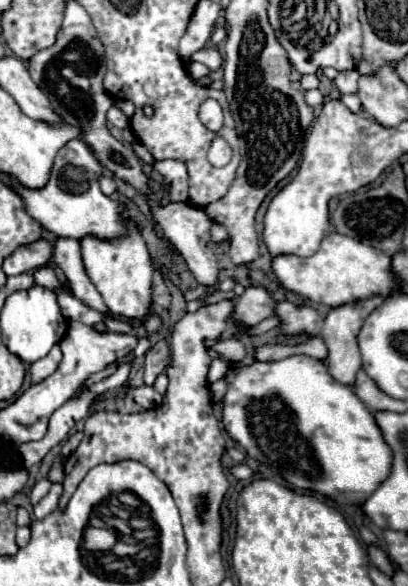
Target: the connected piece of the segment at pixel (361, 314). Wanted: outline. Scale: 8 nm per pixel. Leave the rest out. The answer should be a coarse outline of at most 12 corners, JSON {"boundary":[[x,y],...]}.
{"boundary":[[381,297],[327,313],[325,365],[343,385],[361,369],[357,333]]}

